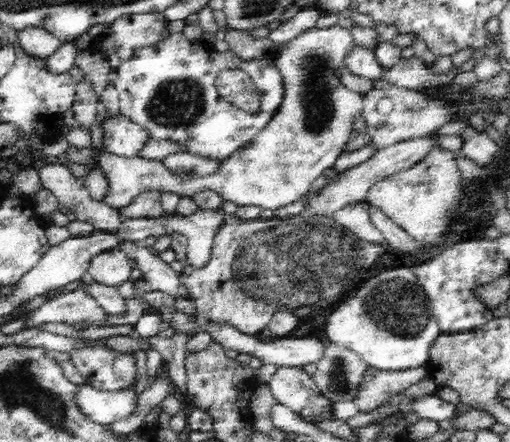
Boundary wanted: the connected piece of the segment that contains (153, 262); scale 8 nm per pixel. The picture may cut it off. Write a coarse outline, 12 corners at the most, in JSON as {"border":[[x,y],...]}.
{"border":[[143,241],[118,247],[137,262],[148,290],[188,295],[179,274]]}

